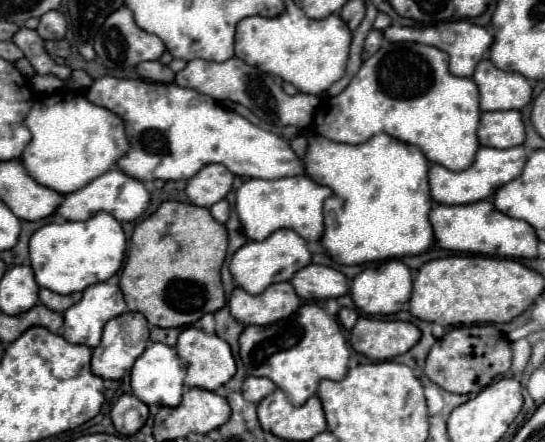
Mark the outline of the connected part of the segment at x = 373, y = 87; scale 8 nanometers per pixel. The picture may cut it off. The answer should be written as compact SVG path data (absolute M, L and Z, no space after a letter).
M385 43L373 57L363 61L357 75L337 97L329 97L317 107L315 131L331 141L351 145L365 143L375 133L387 133L419 147L431 163L451 171L467 169L479 149L477 85L467 77L451 75L447 65L449 57L437 47Z

